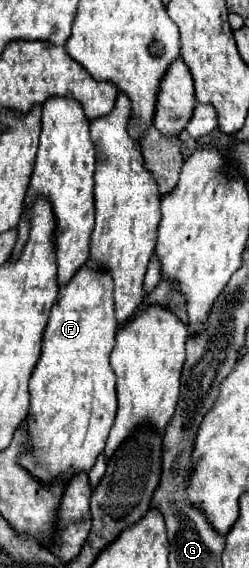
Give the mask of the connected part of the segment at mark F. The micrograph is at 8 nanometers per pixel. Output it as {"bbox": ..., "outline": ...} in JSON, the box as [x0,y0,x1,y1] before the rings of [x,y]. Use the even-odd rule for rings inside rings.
{"bbox":[21,262,117,482],"outline":[[[89,262],[83,264],[79,268],[79,272],[75,272],[75,278],[71,278],[67,284],[61,284],[59,286],[59,296],[51,308],[51,316],[49,316],[49,324],[45,328],[45,334],[43,334],[43,350],[41,350],[41,358],[33,370],[33,376],[31,376],[31,382],[29,382],[29,394],[31,394],[31,408],[29,408],[29,434],[31,434],[31,444],[33,444],[33,450],[31,454],[23,454],[21,458],[21,466],[25,466],[35,478],[47,482],[47,480],[53,480],[55,476],[61,476],[61,474],[77,474],[77,472],[83,472],[83,470],[91,470],[97,456],[103,452],[105,448],[105,442],[107,442],[107,436],[109,436],[109,428],[115,420],[115,412],[117,412],[117,398],[115,398],[115,374],[113,374],[113,368],[109,364],[109,354],[113,350],[113,344],[115,344],[115,330],[117,330],[117,320],[115,320],[115,310],[113,310],[113,278],[111,278],[111,272],[107,268],[97,268],[97,266],[91,266]]]}

